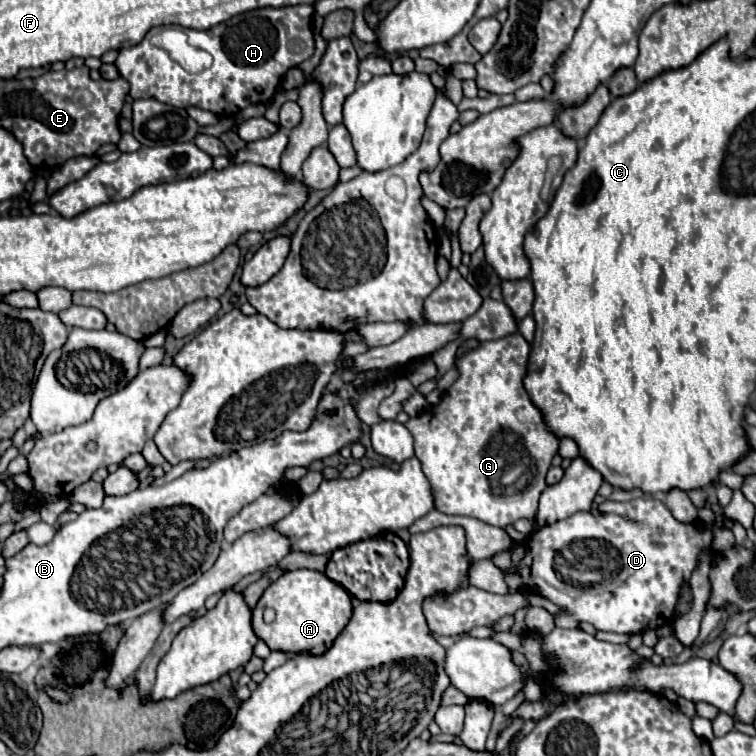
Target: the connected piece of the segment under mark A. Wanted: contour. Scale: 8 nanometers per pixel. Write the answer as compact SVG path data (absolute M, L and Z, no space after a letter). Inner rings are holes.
M294 570L294 572L284 572L276 582L272 582L258 606L252 610L252 628L258 638L262 638L270 650L282 650L282 652L304 652L310 650L312 654L322 654L330 648L334 638L342 632L342 628L348 624L352 616L352 596L336 582L332 582L328 576L324 576L318 570ZM266 606L272 606L276 610L276 620L272 624L266 624L262 618L262 610Z

